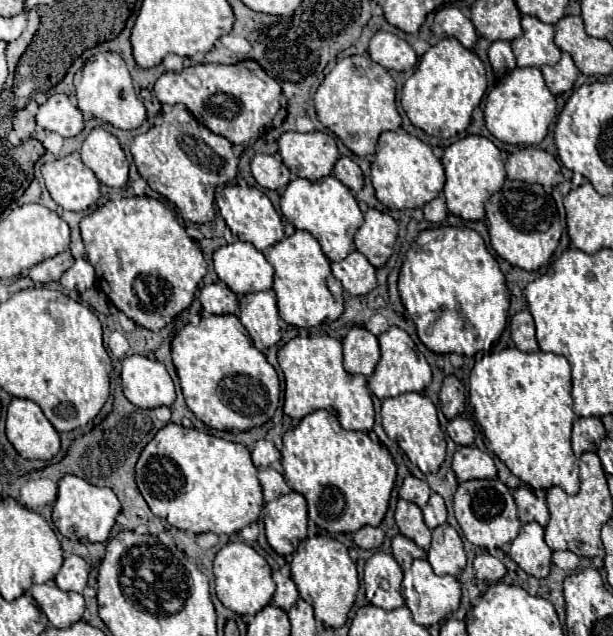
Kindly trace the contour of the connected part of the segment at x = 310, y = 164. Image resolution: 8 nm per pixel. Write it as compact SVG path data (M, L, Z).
M290 131L278 139L280 155L288 169L304 179L318 181L332 173L338 161L338 147L334 137L322 131L298 133Z

